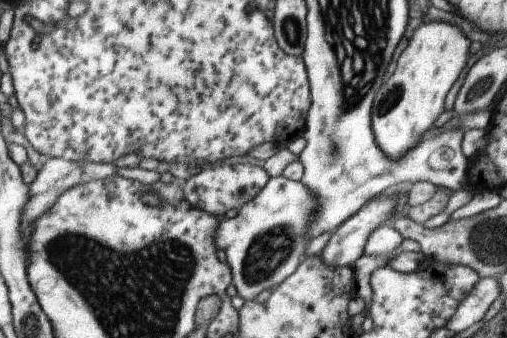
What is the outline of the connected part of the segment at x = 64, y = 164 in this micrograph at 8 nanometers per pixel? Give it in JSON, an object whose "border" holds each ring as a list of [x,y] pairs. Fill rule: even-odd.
{"border":[[[58,157],[47,158],[44,166],[37,170],[36,178],[29,184],[29,199],[24,205],[22,216],[20,219],[21,239],[25,245],[25,256],[28,260],[29,247],[31,246],[31,236],[35,229],[35,222],[54,206],[55,200],[58,200],[64,191],[71,189],[85,182],[107,179],[118,174],[118,167],[113,163],[91,163],[67,161]]]}

